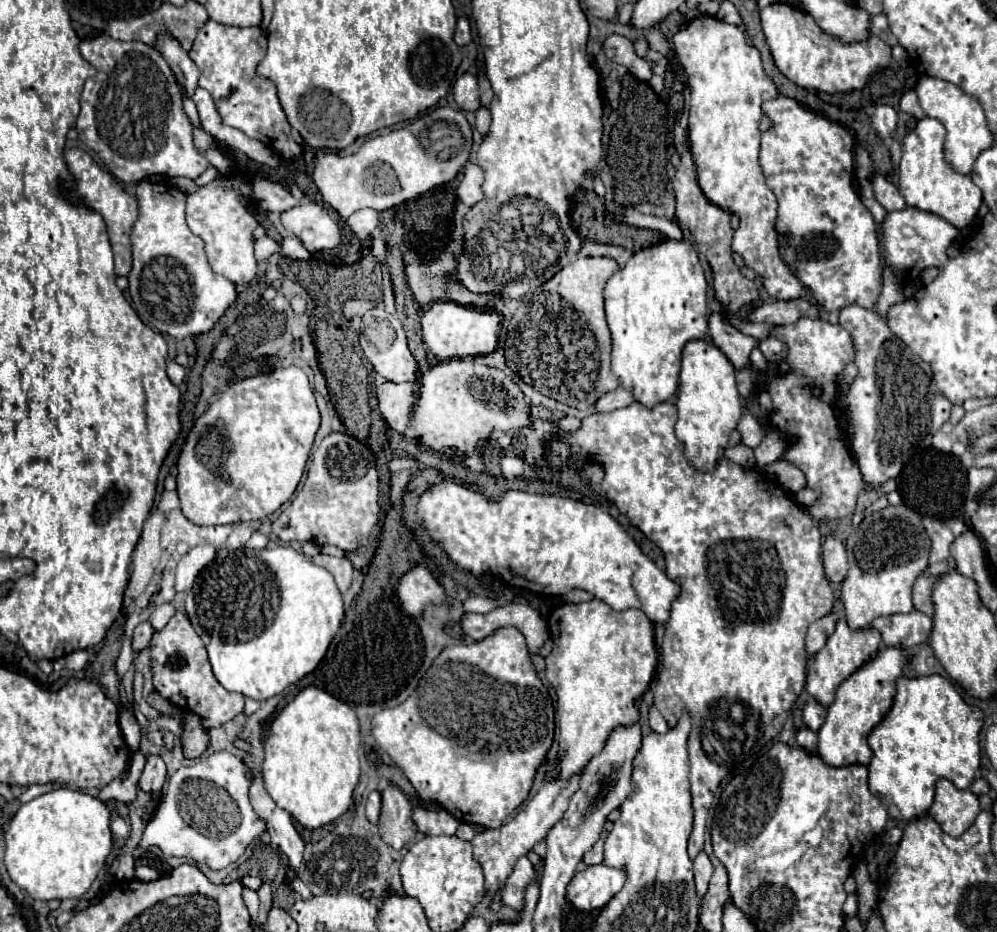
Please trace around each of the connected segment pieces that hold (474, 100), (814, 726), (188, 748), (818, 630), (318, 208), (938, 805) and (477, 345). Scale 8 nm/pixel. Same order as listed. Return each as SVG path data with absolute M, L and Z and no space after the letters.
M464 73L454 85L454 101L464 111L476 111L480 107L480 89L474 75Z
M816 701L806 703L806 707L804 707L804 723L806 723L808 729L818 731L822 727L824 719L826 719L826 707L822 707Z
M184 713L184 731L182 731L182 747L188 759L200 757L210 743L208 731L202 727L200 717L194 713Z
M828 613L828 615L814 621L808 627L808 635L806 635L806 651L808 651L808 655L814 655L816 651L820 651L820 647L824 647L828 635L832 635L832 631L836 629L838 619L840 617L836 613Z
M304 199L300 205L282 211L282 225L292 231L308 251L332 249L340 243L340 227L334 213L326 207Z
M948 779L936 781L936 795L934 803L928 809L928 815L940 823L940 827L952 835L962 835L980 813L978 797L970 789L958 789Z
M432 303L432 307L422 317L422 335L424 343L440 361L466 357L466 355L488 355L498 345L498 331L500 331L502 317L498 313L478 311L472 307L462 307L456 303Z

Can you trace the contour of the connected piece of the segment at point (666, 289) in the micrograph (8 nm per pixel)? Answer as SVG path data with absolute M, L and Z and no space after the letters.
M664 241L660 245L642 249L632 255L622 271L616 271L604 287L606 321L612 333L612 373L620 385L632 391L634 399L652 409L670 399L678 389L682 349L692 339L706 339L708 335L708 307L706 307L706 277L698 255L690 241Z

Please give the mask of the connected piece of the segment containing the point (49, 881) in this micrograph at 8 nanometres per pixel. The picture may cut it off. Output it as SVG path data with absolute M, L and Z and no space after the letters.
M58 787L20 805L6 829L4 863L12 881L26 889L32 899L70 899L82 897L90 889L110 851L108 807L90 793Z

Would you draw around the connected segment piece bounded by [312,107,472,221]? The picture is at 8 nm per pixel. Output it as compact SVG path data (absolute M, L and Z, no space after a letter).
M438 107L406 127L368 139L354 155L318 153L312 177L324 203L346 221L360 207L384 211L452 181L468 161L470 147L472 131L464 113L452 107Z

